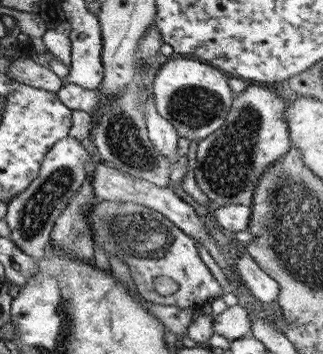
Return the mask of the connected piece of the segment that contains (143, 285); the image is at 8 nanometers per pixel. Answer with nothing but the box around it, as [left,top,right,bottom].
[86,200,222,309]

